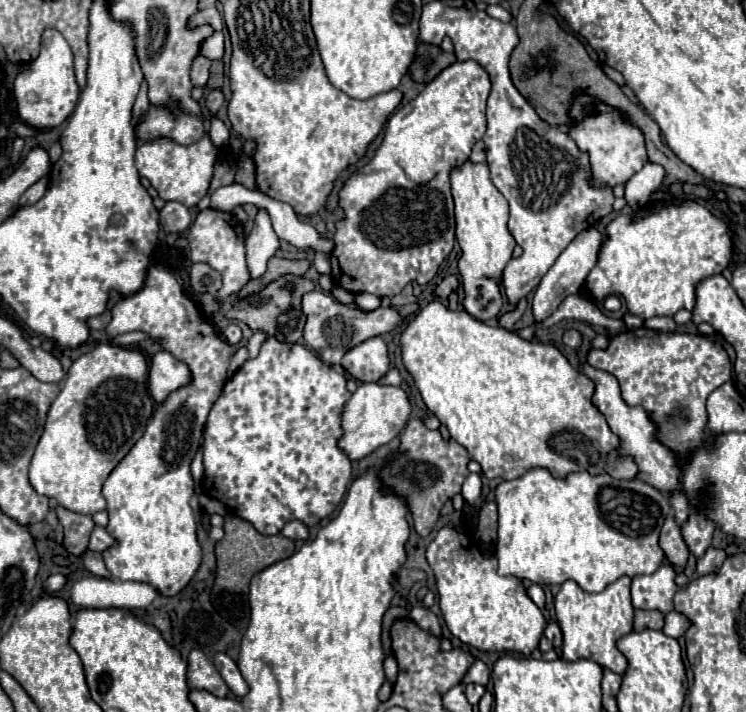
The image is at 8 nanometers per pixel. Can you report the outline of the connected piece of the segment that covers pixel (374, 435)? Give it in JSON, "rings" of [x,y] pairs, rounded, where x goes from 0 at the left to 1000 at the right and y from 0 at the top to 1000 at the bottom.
{"rings":[[[484,539],[476,553],[468,559],[460,576],[460,604],[462,612],[454,618],[457,632],[471,643],[487,643],[505,632],[513,624],[521,624],[527,615],[538,610],[551,581],[551,565],[540,545],[535,542],[513,542],[513,539]]]}

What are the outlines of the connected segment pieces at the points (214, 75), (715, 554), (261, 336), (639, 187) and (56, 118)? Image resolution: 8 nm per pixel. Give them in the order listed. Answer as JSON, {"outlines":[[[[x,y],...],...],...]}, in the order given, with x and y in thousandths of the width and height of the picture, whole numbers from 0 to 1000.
{"outlines":[[[[288,84],[288,87],[283,90],[283,107],[280,107],[277,121],[280,121],[280,124],[296,124],[296,121],[299,121],[299,112],[302,112],[299,84]]],[[[950,770],[940,784],[934,784],[934,803],[937,806],[958,803],[969,792],[972,784],[975,784],[975,778],[966,770]]],[[[342,466],[342,469],[334,475],[334,480],[331,480],[334,503],[342,503],[342,500],[347,497],[347,489],[350,489],[350,483],[355,480],[355,475],[358,475],[358,469],[355,469],[355,466]]],[[[867,228],[838,258],[838,284],[846,295],[857,295],[870,284],[870,275],[886,261],[891,239],[883,230]]],[[[63,39],[55,53],[55,76],[39,90],[34,104],[25,104],[17,124],[23,160],[39,177],[58,183],[79,177],[98,154],[106,138],[106,121],[98,101],[98,73],[82,45]]]]}

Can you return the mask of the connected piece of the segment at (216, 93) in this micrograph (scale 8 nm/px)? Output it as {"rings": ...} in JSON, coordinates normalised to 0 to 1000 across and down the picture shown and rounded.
{"rings":[[[280,126],[275,146],[277,146],[277,152],[283,157],[291,157],[299,149],[299,143],[302,143],[302,138],[299,138],[299,129],[296,126]]]}

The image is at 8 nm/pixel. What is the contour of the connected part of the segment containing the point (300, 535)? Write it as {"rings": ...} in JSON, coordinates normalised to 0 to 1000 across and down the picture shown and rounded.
{"rings":[[[387,733],[379,744],[377,744],[379,753],[390,756],[390,758],[412,758],[414,756],[414,747],[412,747],[412,739],[406,739],[406,733]]]}

